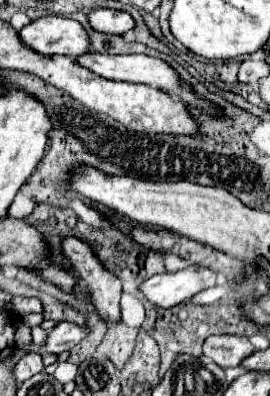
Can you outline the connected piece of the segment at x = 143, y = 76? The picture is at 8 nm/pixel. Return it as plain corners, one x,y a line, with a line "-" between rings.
86,52
86,54
78,56
78,60
76,60
76,62
78,62
80,66
88,68
90,72
94,72
94,74
98,74
98,76
106,78
106,80
118,80
118,82
136,82
136,84
148,84
148,86
154,86
154,88
160,88
160,90
168,90
168,92
174,92
174,94
178,94
182,100
184,100
184,96
186,96
186,100
184,100
184,102
196,104
196,106
200,106
202,110
206,110
206,112
210,112
210,114
214,114
214,112
216,112
216,108
214,108
210,102
206,102
206,100
198,98
198,96
192,92
192,88
190,88
188,84
184,84
184,82
178,78
178,74
176,74
176,72
170,68
170,64
162,62
160,58
152,58
152,56
146,56
146,54
112,56
112,54

